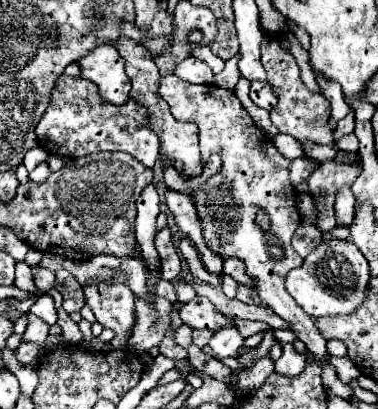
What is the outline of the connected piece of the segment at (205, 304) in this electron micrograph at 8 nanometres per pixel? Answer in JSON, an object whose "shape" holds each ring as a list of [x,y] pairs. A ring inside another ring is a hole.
{"shape":[[[196,296],[188,304],[184,304],[180,310],[180,318],[190,328],[206,328],[212,332],[220,330],[220,326],[224,326],[224,324],[234,324],[234,320],[220,314],[214,308],[214,304],[204,296]]]}

